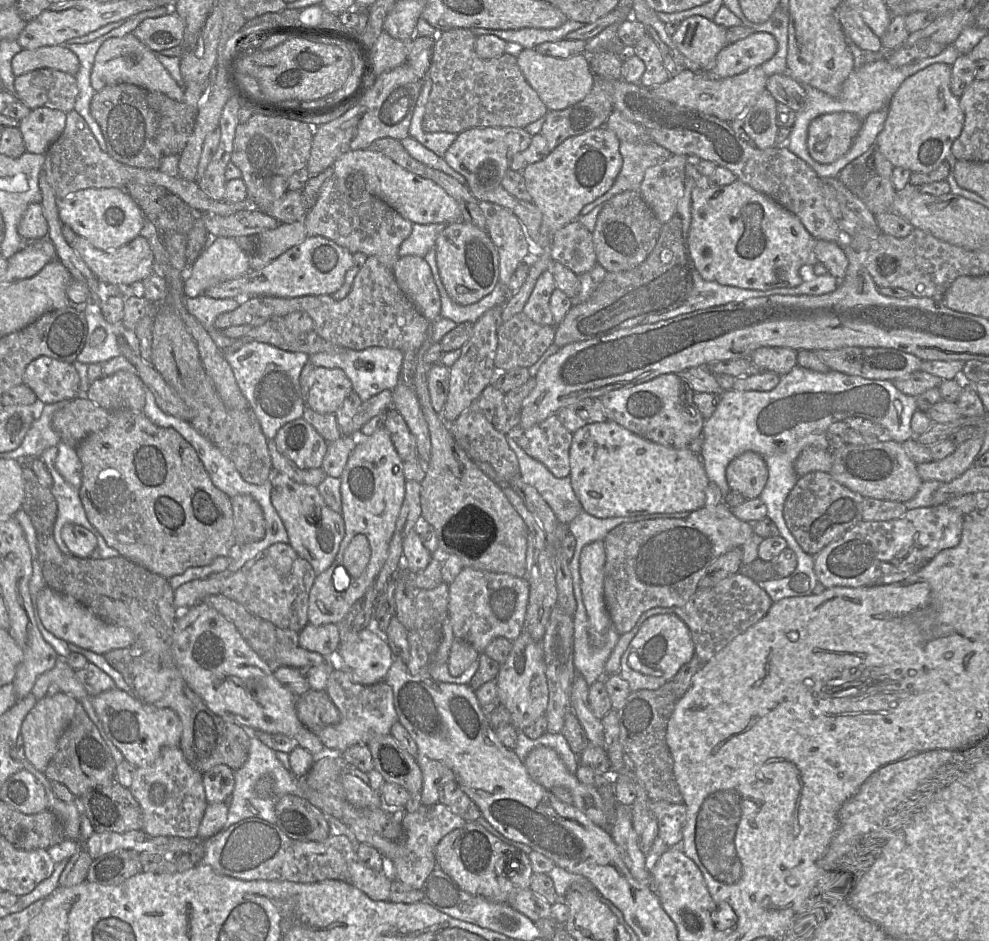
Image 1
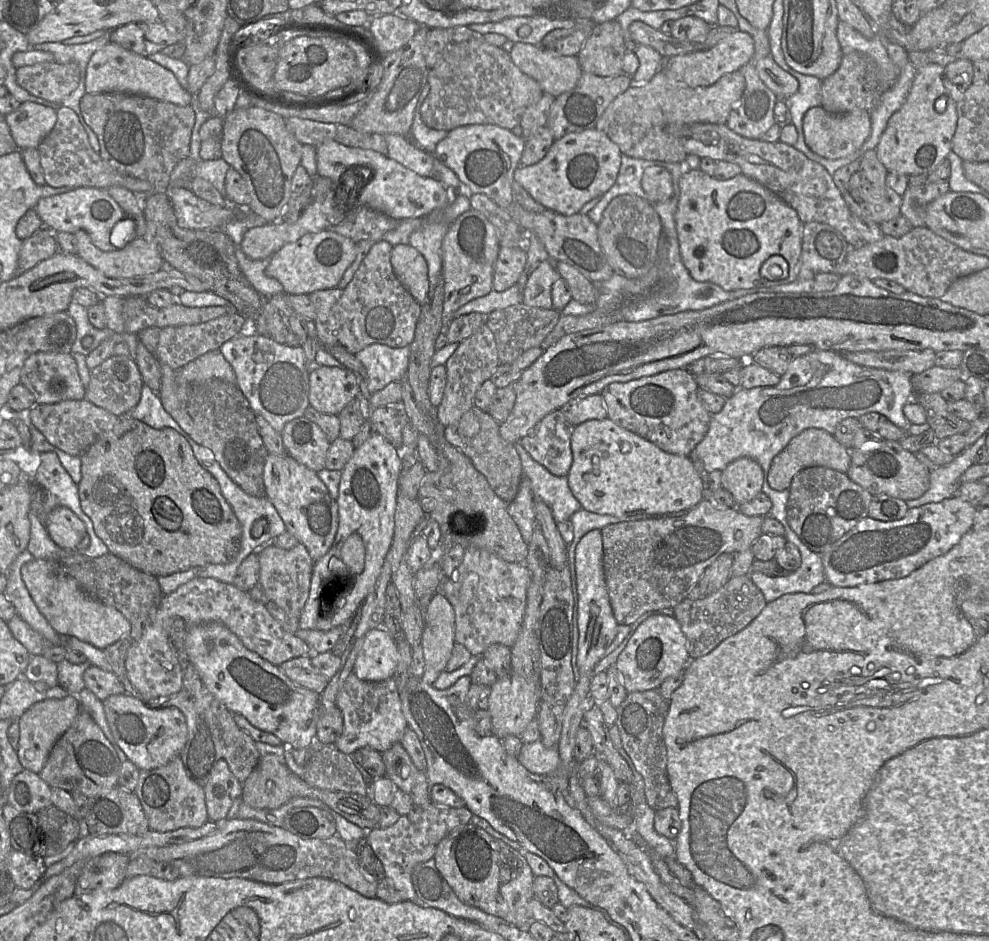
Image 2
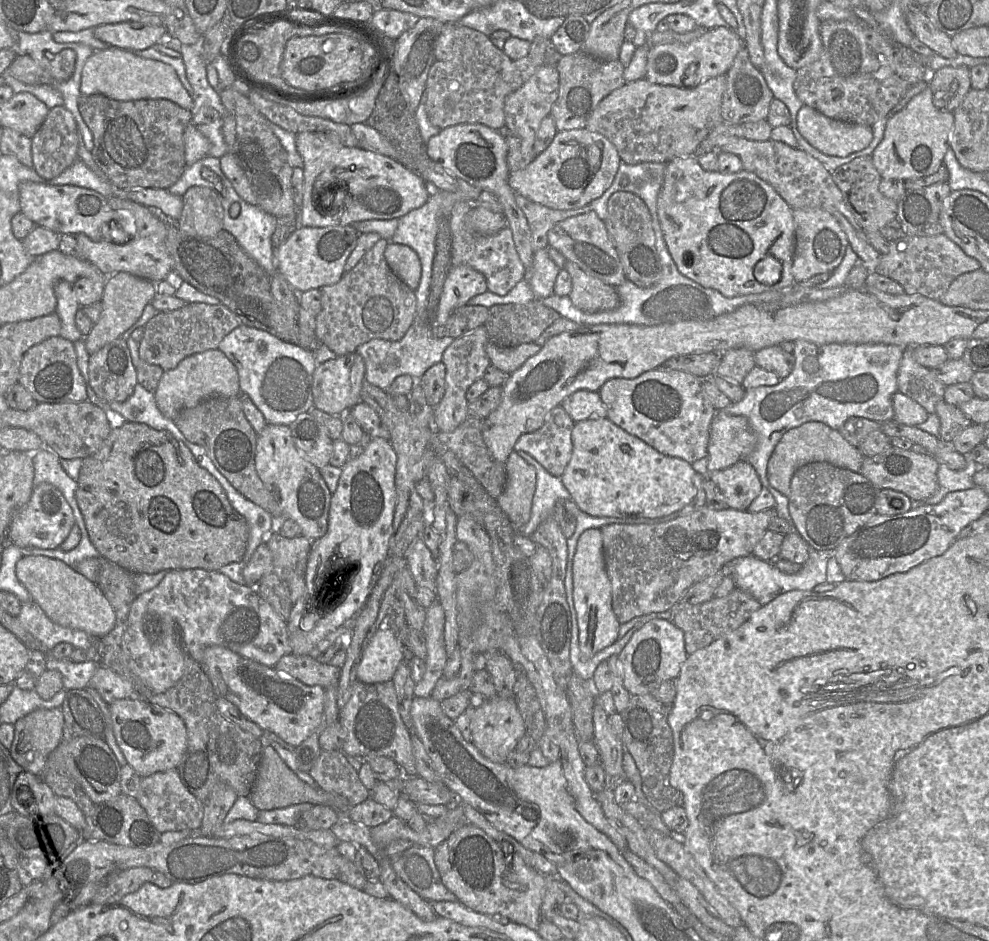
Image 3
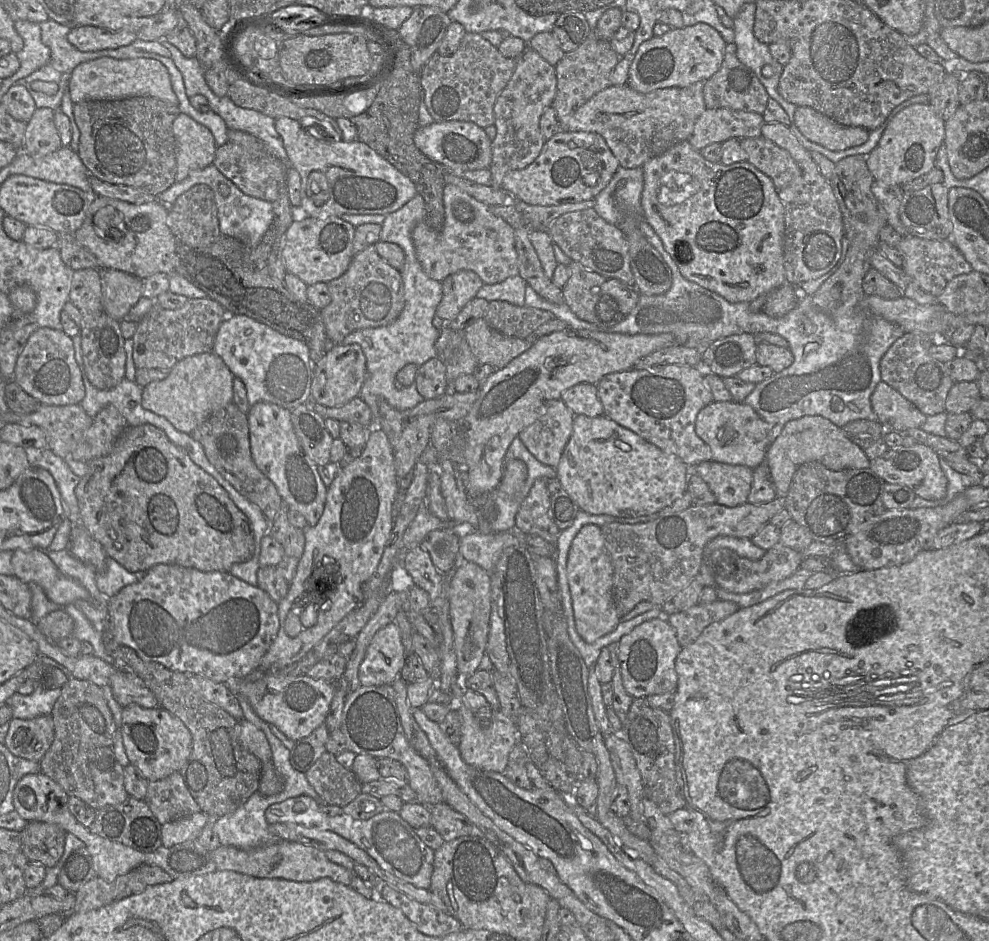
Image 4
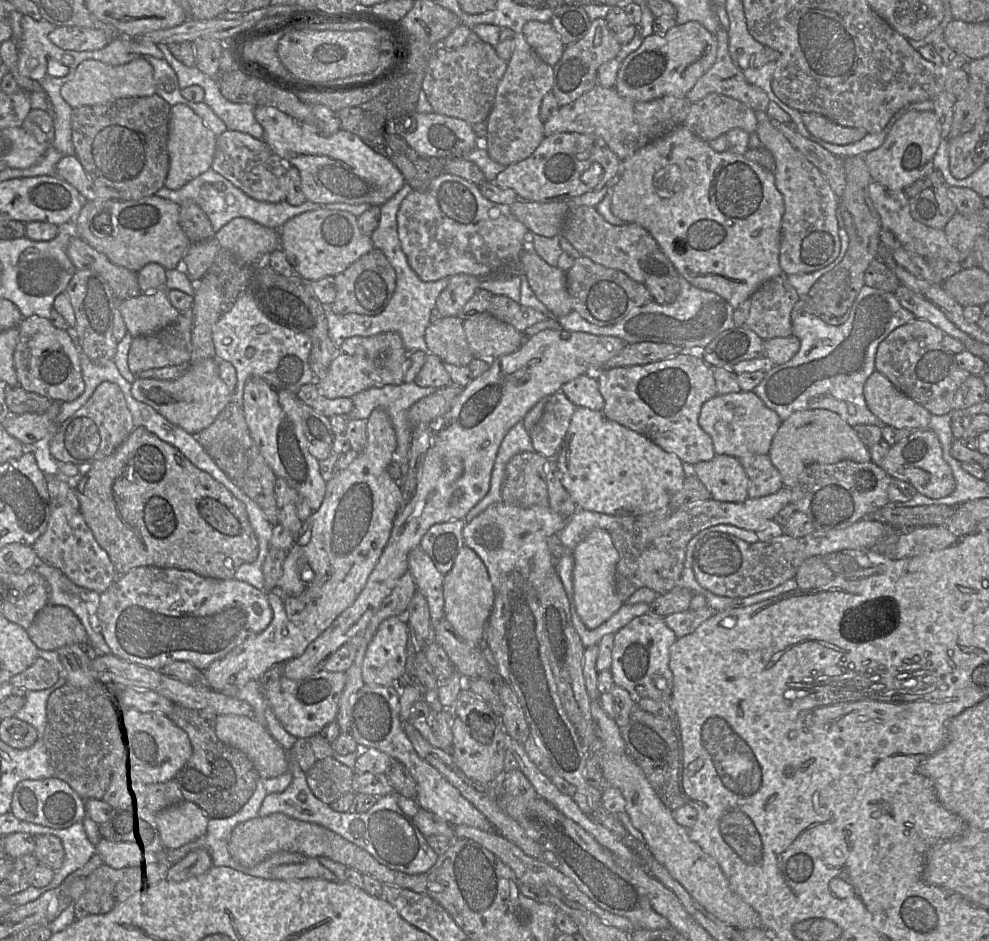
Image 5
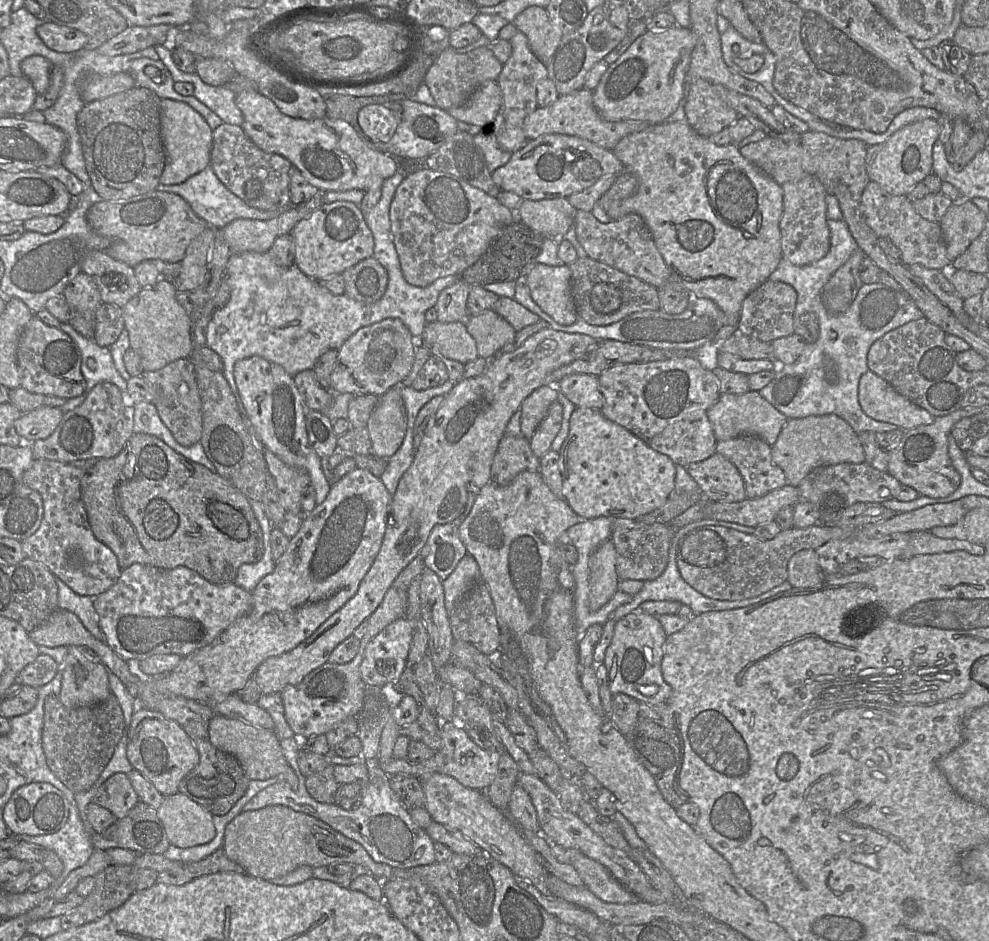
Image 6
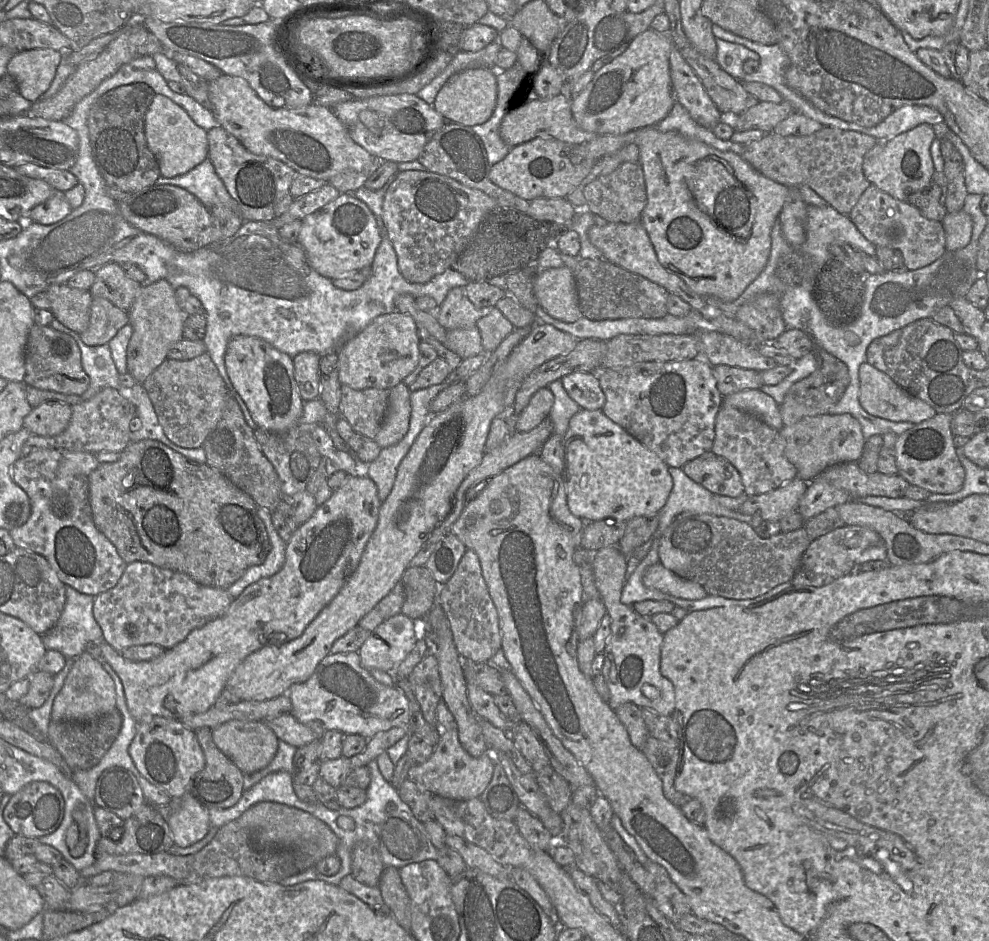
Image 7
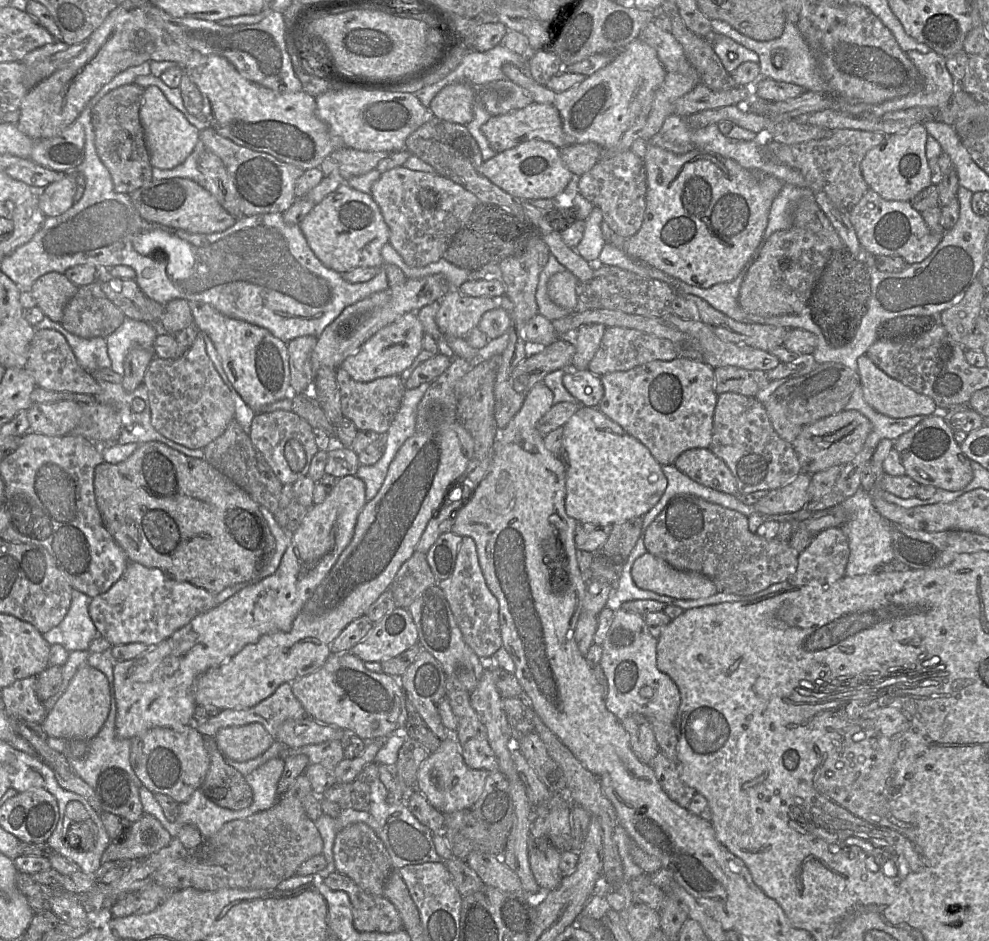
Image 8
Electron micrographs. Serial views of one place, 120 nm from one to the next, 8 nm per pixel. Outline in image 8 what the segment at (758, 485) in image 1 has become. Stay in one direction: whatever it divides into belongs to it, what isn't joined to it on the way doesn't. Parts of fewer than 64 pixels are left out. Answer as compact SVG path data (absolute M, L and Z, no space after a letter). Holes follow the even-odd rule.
M692 448L681 453L674 462L692 480L731 495L738 494L737 480L727 464L709 448Z

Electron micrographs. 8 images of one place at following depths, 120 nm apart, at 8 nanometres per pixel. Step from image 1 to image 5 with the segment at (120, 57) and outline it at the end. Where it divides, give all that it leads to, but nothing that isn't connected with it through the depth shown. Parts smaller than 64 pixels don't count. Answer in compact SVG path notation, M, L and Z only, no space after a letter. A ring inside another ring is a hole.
M136 59L127 64L116 66L97 60L85 60L78 65L71 80L61 88L61 96L72 108L153 94L157 94L153 67L144 59Z

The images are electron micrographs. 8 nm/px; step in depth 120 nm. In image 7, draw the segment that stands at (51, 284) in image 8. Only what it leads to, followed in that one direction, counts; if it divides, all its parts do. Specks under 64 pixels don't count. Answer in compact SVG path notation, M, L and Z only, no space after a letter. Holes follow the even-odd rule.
M55 284L49 286L45 293L55 319L79 334L88 328L93 298L90 291Z

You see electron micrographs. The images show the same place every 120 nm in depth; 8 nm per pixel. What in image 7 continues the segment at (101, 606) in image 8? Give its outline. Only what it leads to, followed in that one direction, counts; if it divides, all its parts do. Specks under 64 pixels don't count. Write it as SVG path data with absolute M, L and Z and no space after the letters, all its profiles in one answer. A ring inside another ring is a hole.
M132 562L113 588L95 596L93 616L101 627L103 640L118 652L146 644L170 649L194 629L222 615L232 601L226 589L201 585L187 574L149 562Z

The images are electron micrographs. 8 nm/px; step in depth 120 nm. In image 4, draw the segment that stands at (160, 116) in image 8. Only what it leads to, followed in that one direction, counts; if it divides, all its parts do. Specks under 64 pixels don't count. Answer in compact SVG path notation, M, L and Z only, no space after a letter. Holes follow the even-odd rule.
M180 113L172 125L176 142L176 182L192 171L214 163L217 145L211 131L185 113Z

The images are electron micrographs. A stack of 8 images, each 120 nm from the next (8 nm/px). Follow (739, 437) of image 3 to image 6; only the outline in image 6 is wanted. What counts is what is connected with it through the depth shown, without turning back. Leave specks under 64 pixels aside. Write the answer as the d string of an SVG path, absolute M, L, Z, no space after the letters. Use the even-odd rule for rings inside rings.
M759 391L743 394L721 394L708 409L707 416L712 424L717 441L725 441L743 435L754 435L774 445L788 418L769 403Z

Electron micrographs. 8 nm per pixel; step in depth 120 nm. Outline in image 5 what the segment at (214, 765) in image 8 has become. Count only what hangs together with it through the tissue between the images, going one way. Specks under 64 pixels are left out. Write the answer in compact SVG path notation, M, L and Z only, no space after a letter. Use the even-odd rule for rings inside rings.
M175 705L167 715L183 729L192 744L192 756L176 776L185 799L198 805L211 819L236 814L255 792L259 773L242 751L221 742L215 733L217 714Z

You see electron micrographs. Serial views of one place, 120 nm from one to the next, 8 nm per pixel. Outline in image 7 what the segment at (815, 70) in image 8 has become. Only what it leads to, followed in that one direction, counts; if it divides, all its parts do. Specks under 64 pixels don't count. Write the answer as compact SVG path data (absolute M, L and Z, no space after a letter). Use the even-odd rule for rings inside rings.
M717 24L712 25L712 32L715 38L719 38L728 42L732 42L735 44L740 44L745 46L746 48L756 52L759 55L759 68L757 69L756 72L752 74L747 74L746 73L746 81L754 81L754 82L761 82L764 84L767 84L774 88L781 96L782 98L789 102L795 109L795 112L801 113L819 123L821 123L824 127L835 127L839 128L842 130L850 130L850 131L857 131L864 133L864 128L859 128L859 129L854 129L853 125L858 125L853 122L847 122L842 119L839 119L837 117L830 116L815 106L813 106L808 100L806 100L804 97L799 95L797 92L794 90L790 89L786 83L785 83L785 73L789 67L789 58L785 51L783 50L782 46L777 43L777 44L772 44L772 45L763 45L757 42L753 42L749 39L740 37Z

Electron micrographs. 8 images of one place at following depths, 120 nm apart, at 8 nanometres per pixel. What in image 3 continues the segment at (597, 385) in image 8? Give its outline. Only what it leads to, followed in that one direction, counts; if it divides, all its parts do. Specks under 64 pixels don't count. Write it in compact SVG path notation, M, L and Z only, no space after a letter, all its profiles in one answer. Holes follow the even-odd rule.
M578 390L567 396L560 404L574 422L592 417L604 418L607 408L603 403L599 391Z

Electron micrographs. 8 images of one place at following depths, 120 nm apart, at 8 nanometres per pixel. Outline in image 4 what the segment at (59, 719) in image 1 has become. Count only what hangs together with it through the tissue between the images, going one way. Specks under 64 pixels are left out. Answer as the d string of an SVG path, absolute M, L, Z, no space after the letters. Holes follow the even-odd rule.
M50 715L33 719L12 718L4 746L17 757L40 762L54 740L54 724Z

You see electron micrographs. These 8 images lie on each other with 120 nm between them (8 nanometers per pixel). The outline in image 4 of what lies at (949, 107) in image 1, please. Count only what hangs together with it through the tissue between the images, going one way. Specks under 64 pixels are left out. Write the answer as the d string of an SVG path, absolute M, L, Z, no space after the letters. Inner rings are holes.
M930 104L906 107L890 121L877 146L866 157L874 181L900 186L926 174L935 167L944 137L945 121Z

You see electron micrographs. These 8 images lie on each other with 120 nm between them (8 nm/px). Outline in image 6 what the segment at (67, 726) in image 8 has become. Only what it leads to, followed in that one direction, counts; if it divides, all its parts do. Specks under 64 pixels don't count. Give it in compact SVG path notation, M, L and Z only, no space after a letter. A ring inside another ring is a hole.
M67 646L62 665L61 703L69 708L86 706L106 699L111 693L108 669L101 661L90 661L77 646Z

